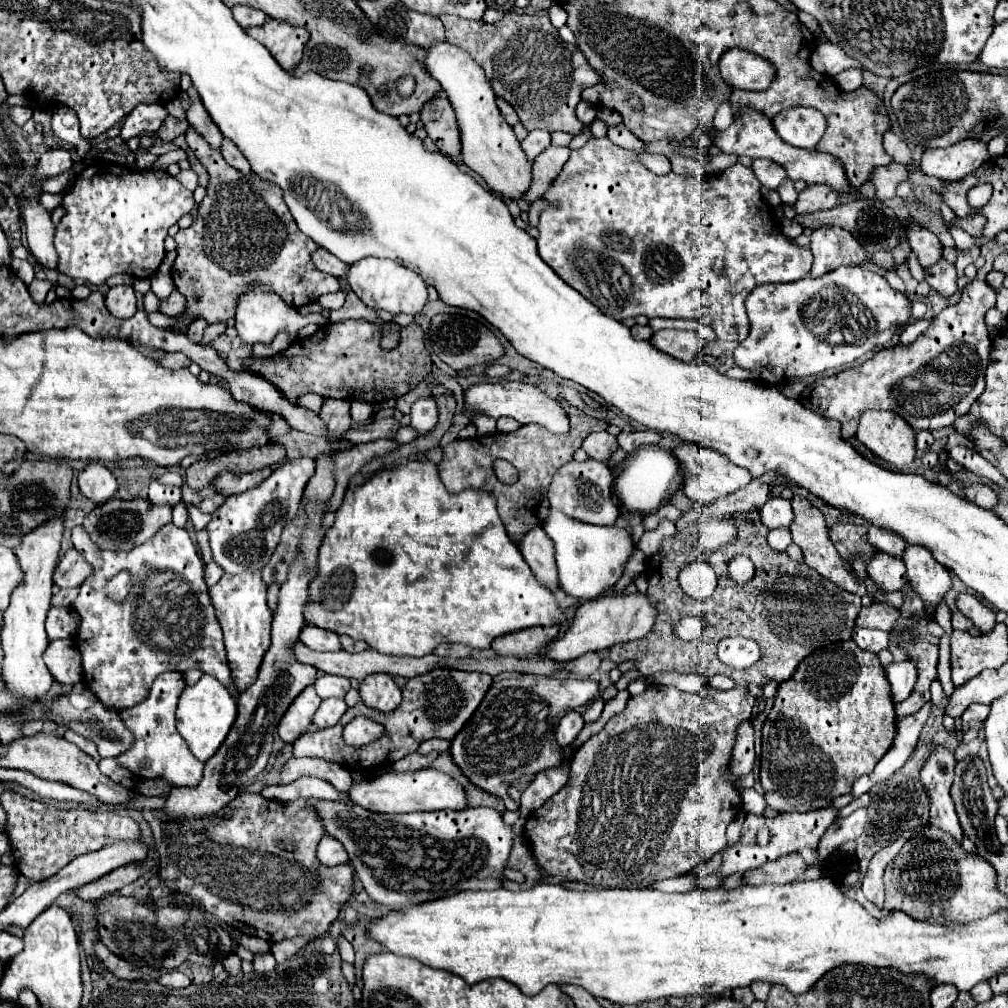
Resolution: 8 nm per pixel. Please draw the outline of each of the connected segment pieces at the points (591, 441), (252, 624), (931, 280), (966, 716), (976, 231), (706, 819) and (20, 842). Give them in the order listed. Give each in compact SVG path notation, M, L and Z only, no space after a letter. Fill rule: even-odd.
M597 431L583 441L583 449L587 451L589 457L597 461L605 461L613 451L617 451L617 439L607 431Z
M225 573L217 585L209 589L211 601L217 611L217 619L223 629L223 641L227 649L229 667L233 671L233 679L237 679L237 689L243 691L257 679L257 671L265 651L271 645L271 619L273 613L267 605L265 597L267 585L261 579L261 573L239 573L229 575Z
M945 259L925 271L925 281L931 289L935 289L941 297L951 297L957 293L957 273L955 267L949 265Z
M973 703L965 709L963 713L963 723L971 723L971 721L983 721L989 713L989 705L983 705L983 703Z
M975 213L973 217L967 217L967 219L959 219L959 217L957 217L955 223L957 223L961 229L969 231L969 235L979 237L979 235L981 235L981 227L983 227L983 223L985 223L985 217L983 217L981 213Z
M649 685L641 695L631 697L625 711L619 715L611 717L607 725L593 737L589 737L571 757L571 769L569 769L569 781L567 785L547 799L539 809L535 809L527 817L527 827L525 827L525 841L531 847L533 859L541 867L541 875L545 883L559 883L559 881L585 881L599 885L603 889L613 889L613 887L623 887L629 883L653 883L659 879L667 877L679 877L689 873L695 865L707 863L715 853L723 851L727 845L725 839L725 829L727 825L735 819L735 815L741 811L743 801L739 789L729 783L729 779L723 773L723 765L729 765L735 741L737 741L737 729L743 721L752 718L755 707L755 697L749 693L745 686L737 685L727 691L717 691L711 685L703 685L699 693L685 693L675 687L667 685Z
M5 791L1 805L7 811L7 837L11 841L11 853L19 873L33 881L47 879L49 875L63 869L71 859L97 851L103 845L115 843L117 839L139 839L139 827L129 815L111 809L57 809L43 801L33 801L13 791Z

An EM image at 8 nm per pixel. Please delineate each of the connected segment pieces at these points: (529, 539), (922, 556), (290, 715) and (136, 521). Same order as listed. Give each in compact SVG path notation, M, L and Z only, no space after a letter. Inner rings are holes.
M533 527L523 535L519 543L519 551L533 569L535 577L541 579L541 583L545 583L549 589L559 587L557 567L553 563L553 541L545 535L541 527Z
M907 547L905 559L907 581L927 607L927 611L935 611L945 595L951 591L951 575L939 563L933 563L933 557L923 547Z
M309 685L289 707L289 711L285 713L285 719L281 719L279 723L279 737L285 743L293 743L299 735L303 735L307 731L307 727L313 723L313 715L317 713L319 705L321 705L321 697L317 695L315 687Z
M109 499L109 503L103 503L95 507L83 521L85 531L89 533L91 541L99 549L109 551L131 551L139 547L141 543L149 541L163 525L171 523L171 507L169 505L151 505L147 499L131 499L131 501L119 501Z

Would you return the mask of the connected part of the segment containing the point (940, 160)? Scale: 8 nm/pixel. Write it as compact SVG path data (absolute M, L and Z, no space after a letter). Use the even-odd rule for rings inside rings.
M965 139L945 149L925 151L921 157L921 171L943 181L959 181L971 171L975 171L987 159L989 153L985 143Z

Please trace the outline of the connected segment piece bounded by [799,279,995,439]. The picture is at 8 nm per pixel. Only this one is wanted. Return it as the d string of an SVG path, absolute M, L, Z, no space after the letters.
M973 279L971 283L965 285L961 301L945 307L939 315L935 315L929 329L923 331L911 345L897 345L891 349L883 349L865 363L843 369L837 375L819 377L801 393L799 401L823 417L837 419L841 423L841 435L845 435L845 439L851 439L855 435L861 415L871 409L901 413L901 417L915 431L953 425L953 421L959 415L969 411L969 407L985 387L985 367L989 365L989 347L991 347L991 339L985 327L985 313L991 307L995 307L995 291L989 289L985 281Z

